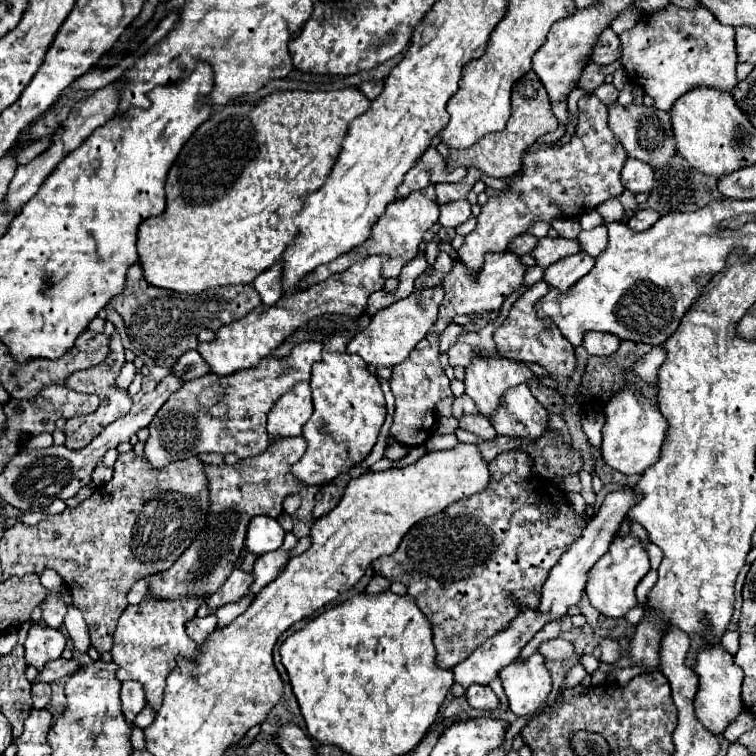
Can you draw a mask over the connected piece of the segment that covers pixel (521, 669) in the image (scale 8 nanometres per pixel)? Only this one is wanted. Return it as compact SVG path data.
M539 652L527 662L513 662L509 668L503 668L501 682L509 698L509 708L519 718L533 718L539 714L551 692L551 676Z

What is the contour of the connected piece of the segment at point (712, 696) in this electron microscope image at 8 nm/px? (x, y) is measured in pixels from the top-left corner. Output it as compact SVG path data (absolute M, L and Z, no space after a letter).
M721 644L707 646L697 654L697 666L693 668L699 676L699 692L695 696L695 714L697 720L715 736L723 734L727 726L745 710L741 702L741 682L743 682L743 672L735 664L733 656L721 648Z

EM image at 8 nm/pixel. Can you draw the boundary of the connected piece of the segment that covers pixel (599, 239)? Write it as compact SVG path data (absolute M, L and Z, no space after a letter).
M597 226L593 230L581 230L579 236L577 236L577 242L581 246L581 252L589 254L591 258L597 258L609 244L607 228L605 226Z

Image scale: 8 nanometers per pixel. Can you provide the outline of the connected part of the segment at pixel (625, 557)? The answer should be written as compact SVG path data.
M633 536L615 538L609 546L609 550L595 562L595 566L589 570L585 592L589 596L591 606L609 618L623 618L635 604L635 588L639 580L649 572L649 556L643 550L643 544Z

